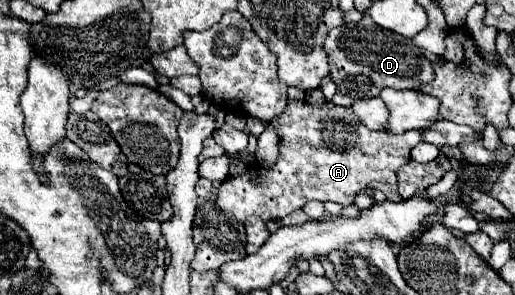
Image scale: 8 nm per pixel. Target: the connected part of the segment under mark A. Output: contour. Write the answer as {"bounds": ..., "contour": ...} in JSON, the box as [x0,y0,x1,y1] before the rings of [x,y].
{"bounds":[217,102,475,222],"contour":[[[289,102],[283,116],[275,118],[269,126],[277,128],[281,138],[281,152],[275,166],[263,168],[261,164],[249,164],[245,174],[229,176],[217,190],[217,206],[241,222],[249,216],[259,216],[263,222],[281,220],[293,210],[303,208],[309,200],[347,206],[363,188],[377,188],[387,200],[401,200],[395,172],[411,158],[409,152],[419,140],[435,146],[459,146],[475,140],[471,128],[449,120],[441,120],[427,130],[409,130],[399,136],[391,136],[385,130],[367,130],[355,122],[351,108],[335,106],[333,102],[327,102],[323,108],[315,108],[307,102]]]}

